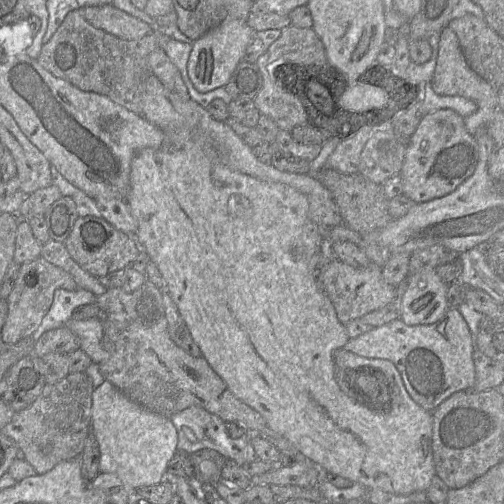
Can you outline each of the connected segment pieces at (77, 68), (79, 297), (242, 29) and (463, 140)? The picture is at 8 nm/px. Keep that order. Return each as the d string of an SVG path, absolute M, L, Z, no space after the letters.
M78 8L66 15L51 39L43 44L37 62L55 77L70 82L82 91L105 95L128 110L142 114L142 82L150 74L148 57L157 48L159 43L153 32L137 40L123 40L92 26L84 19Z
M56 289L49 311L31 338L36 342L44 333L64 326L71 319L72 313L77 307L96 302L97 296L88 290Z
M230 19L194 41L188 60L188 74L195 89L201 93L207 93L224 87L238 64L244 60L246 48L255 36L256 32L246 21Z
M440 109L424 115L408 139L399 173L403 195L417 204L450 194L474 173L478 157L477 141L466 129L464 117L452 109Z

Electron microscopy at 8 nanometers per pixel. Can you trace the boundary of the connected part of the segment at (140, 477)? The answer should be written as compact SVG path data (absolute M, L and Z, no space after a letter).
M107 380L93 391L91 433L96 437L100 449L99 472L116 474L132 491L164 481L167 465L177 451L178 435L170 418L131 400Z

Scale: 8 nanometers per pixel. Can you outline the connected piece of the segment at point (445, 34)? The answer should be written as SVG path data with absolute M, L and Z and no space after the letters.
M447 25L440 34L436 67L431 85L434 92L441 96L457 95L472 100L480 108L499 107L494 88L467 64L455 32Z

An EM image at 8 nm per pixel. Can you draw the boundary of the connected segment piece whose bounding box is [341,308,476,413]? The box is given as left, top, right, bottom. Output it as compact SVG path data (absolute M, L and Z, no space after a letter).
M448 308L442 319L429 325L408 326L401 319L393 320L350 338L341 349L391 361L413 401L431 413L454 393L471 390L475 385L474 338L458 308Z

